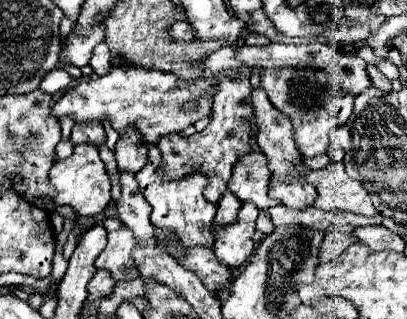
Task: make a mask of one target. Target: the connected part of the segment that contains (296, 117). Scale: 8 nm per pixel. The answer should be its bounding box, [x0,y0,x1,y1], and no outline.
[260,68,354,158]

